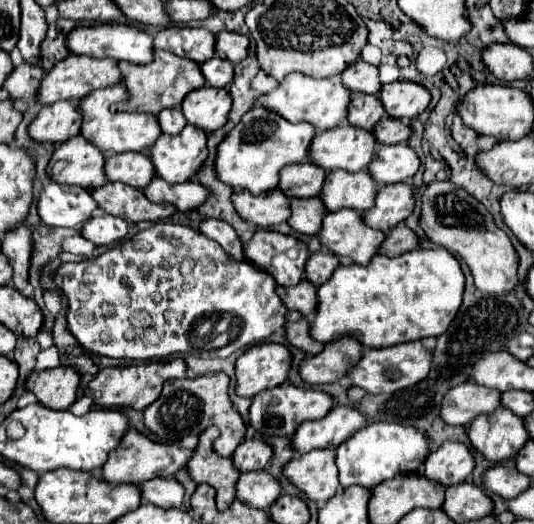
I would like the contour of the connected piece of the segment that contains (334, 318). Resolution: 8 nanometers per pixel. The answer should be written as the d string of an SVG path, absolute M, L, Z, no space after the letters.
M416 248L396 258L376 254L366 266L338 266L332 278L318 288L318 306L316 316L310 322L310 336L324 344L340 336L352 336L364 348L388 348L402 342L440 336L456 316L456 310L462 302L462 292L464 274L460 264L444 248Z

